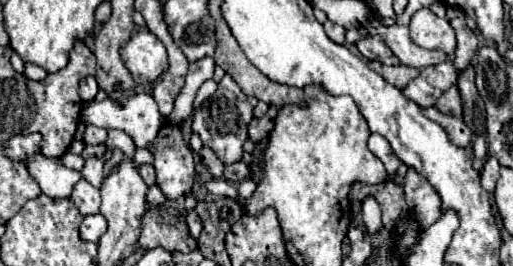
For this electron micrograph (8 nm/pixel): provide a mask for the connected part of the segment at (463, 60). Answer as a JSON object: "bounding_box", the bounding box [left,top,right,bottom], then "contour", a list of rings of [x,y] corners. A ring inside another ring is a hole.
{"bounding_box":[450,18,477,72],"contour":[[[453,18],[450,20],[450,24],[453,26],[457,40],[453,66],[457,68],[457,72],[461,72],[461,70],[465,70],[471,64],[471,60],[473,60],[473,56],[477,52],[477,38],[467,28],[467,24],[465,24],[463,18]]]}

